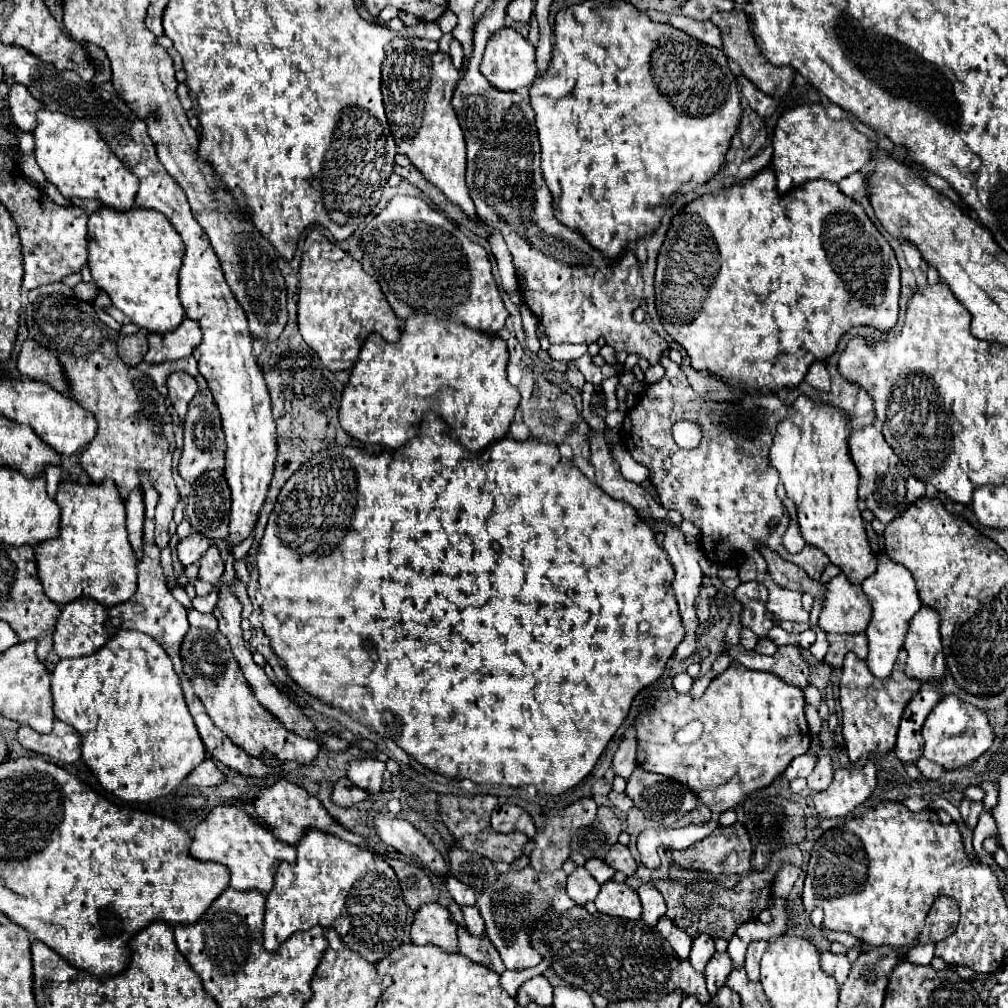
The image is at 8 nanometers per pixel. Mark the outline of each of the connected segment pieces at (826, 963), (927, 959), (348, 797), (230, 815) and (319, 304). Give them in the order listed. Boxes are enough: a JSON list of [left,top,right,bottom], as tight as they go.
[[821,953,851,985],[905,943,933,965],[329,779,365,807],[191,807,297,893],[299,229,401,371]]

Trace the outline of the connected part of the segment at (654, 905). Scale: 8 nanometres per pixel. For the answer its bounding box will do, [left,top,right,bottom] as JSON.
[639,885,665,925]

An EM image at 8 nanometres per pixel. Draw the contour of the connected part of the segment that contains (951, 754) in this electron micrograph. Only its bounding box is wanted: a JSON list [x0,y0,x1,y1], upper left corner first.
[923,695,993,771]

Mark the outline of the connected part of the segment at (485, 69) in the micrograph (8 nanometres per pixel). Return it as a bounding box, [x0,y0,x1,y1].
[481,27,537,91]

